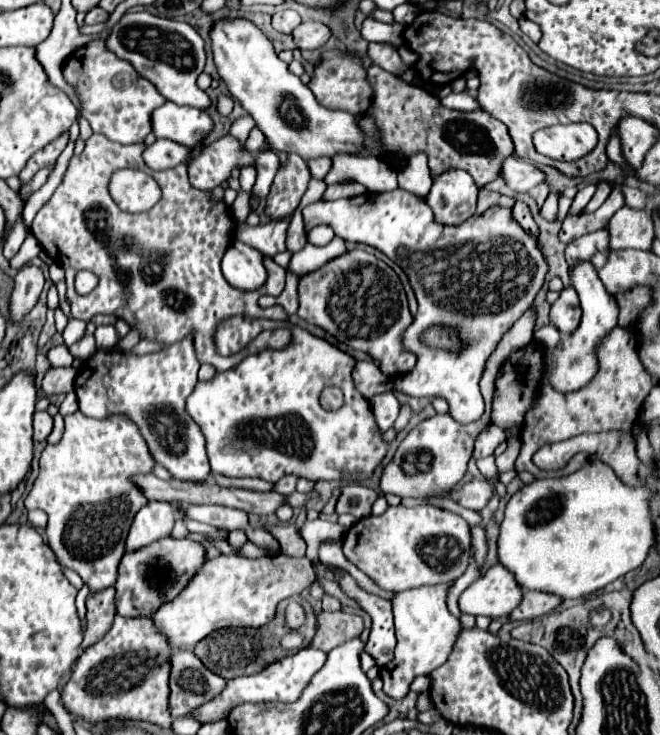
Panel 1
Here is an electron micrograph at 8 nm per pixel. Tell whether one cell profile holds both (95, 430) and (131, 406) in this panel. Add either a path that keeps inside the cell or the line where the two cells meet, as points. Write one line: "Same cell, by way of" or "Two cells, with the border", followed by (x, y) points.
Two cells, with the border (78, 410), (88, 417), (99, 420), (109, 419), (117, 414), (125, 415), (138, 426), (140, 435), (145, 439), (146, 444)

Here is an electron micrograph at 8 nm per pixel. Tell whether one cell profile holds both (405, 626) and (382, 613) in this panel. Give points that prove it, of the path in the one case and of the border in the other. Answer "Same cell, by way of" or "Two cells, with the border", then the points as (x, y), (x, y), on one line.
Two cells, with the border (379, 668), (382, 668), (384, 667), (384, 665), (387, 665), (394, 658), (395, 648), (397, 645), (394, 625), (394, 612), (391, 600)

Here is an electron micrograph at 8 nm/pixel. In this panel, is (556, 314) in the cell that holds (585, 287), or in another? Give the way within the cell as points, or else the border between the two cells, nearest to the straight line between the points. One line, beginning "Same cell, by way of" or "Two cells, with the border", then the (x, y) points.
Two cells, with the border (561, 336), (574, 333), (578, 329), (583, 315), (577, 292), (571, 286)

